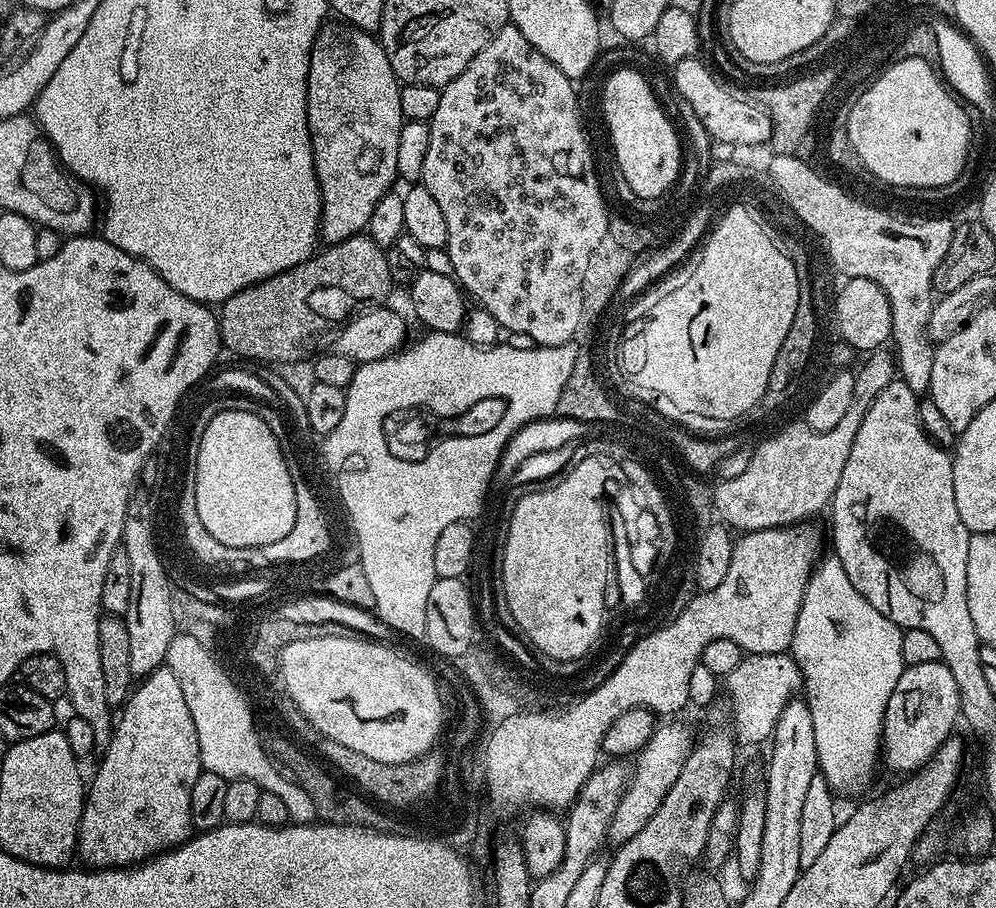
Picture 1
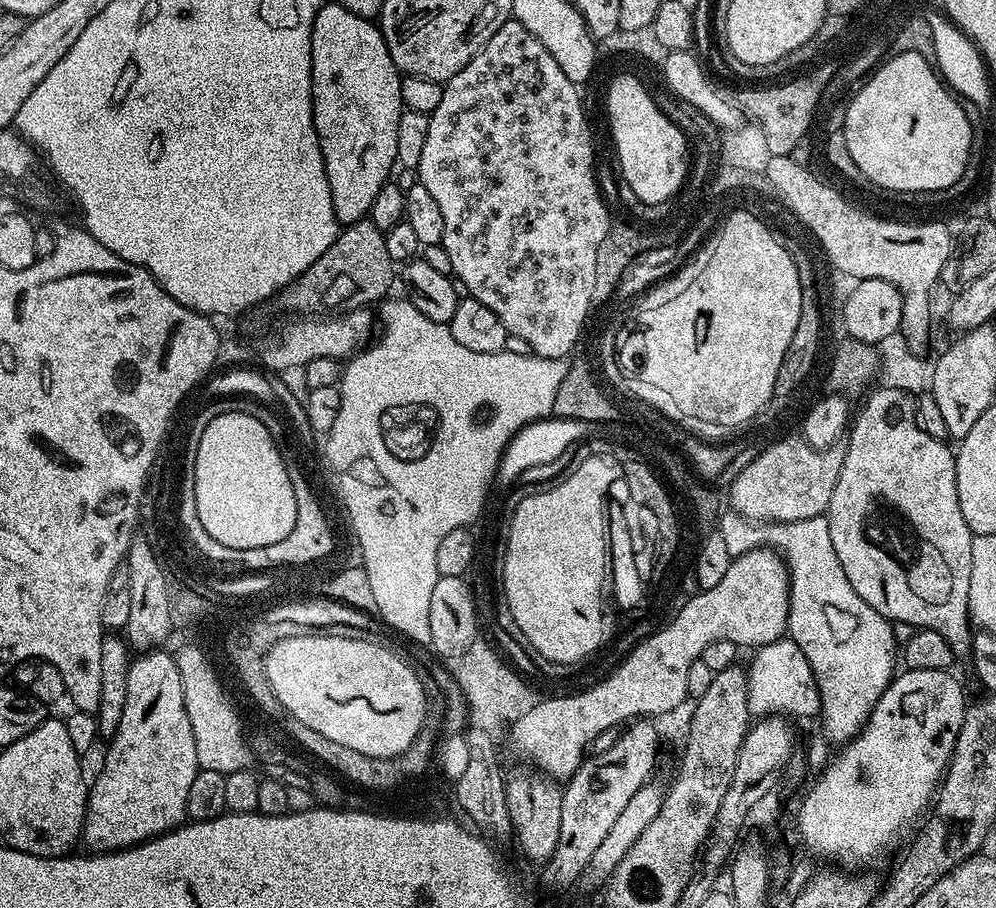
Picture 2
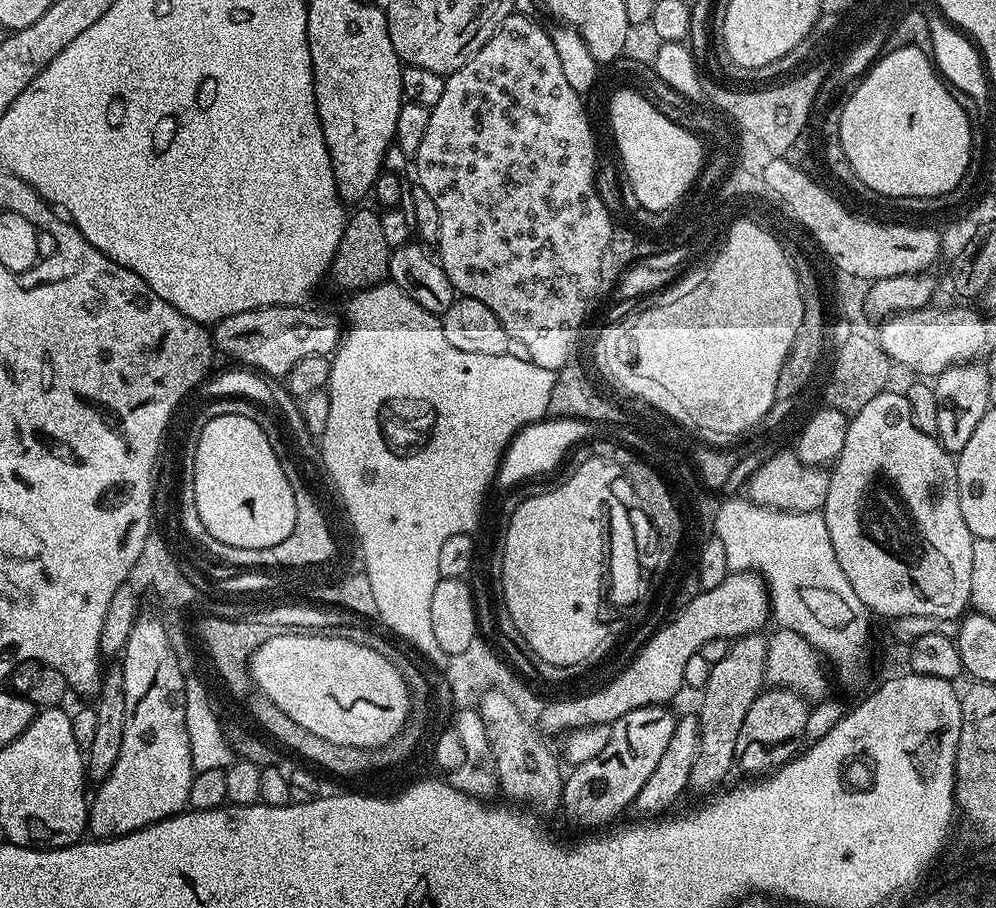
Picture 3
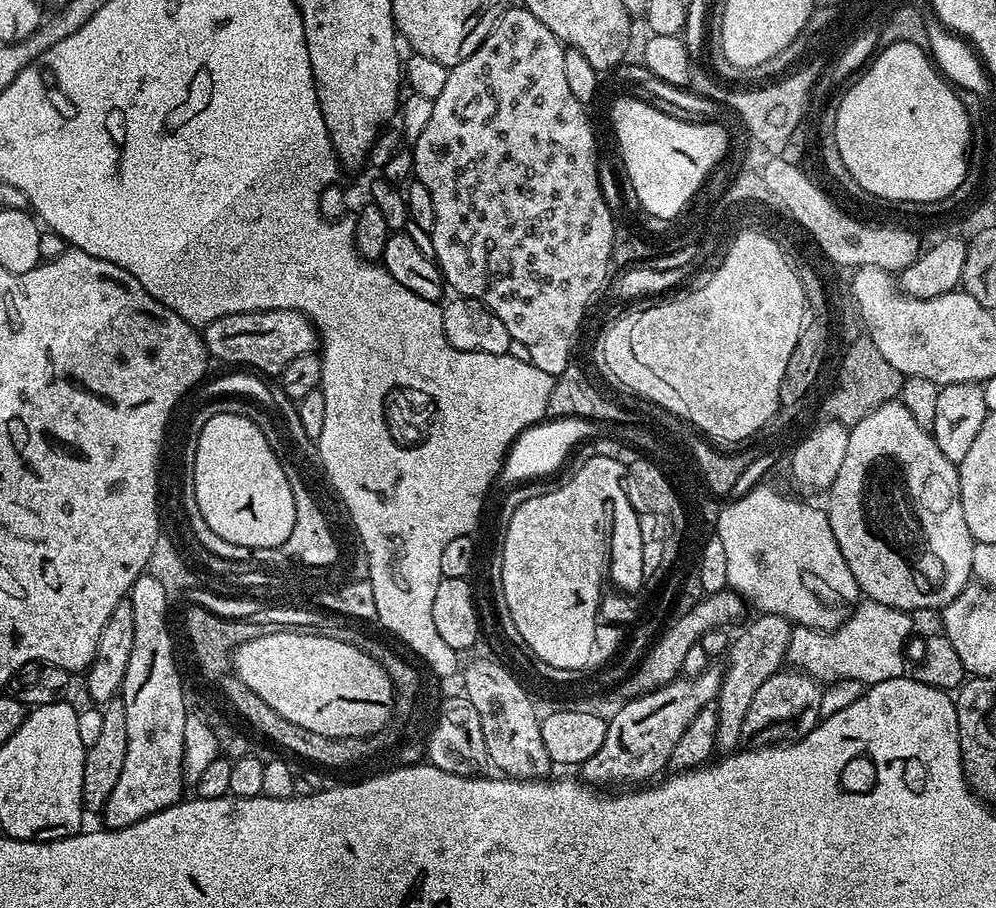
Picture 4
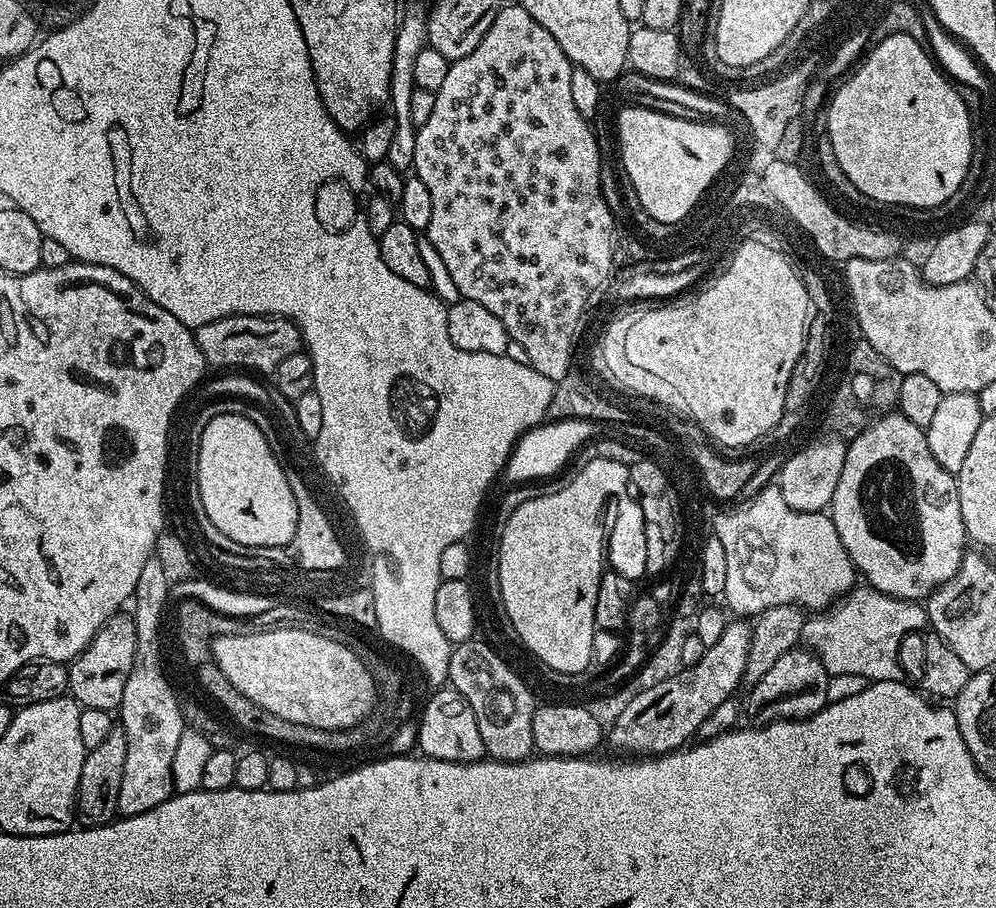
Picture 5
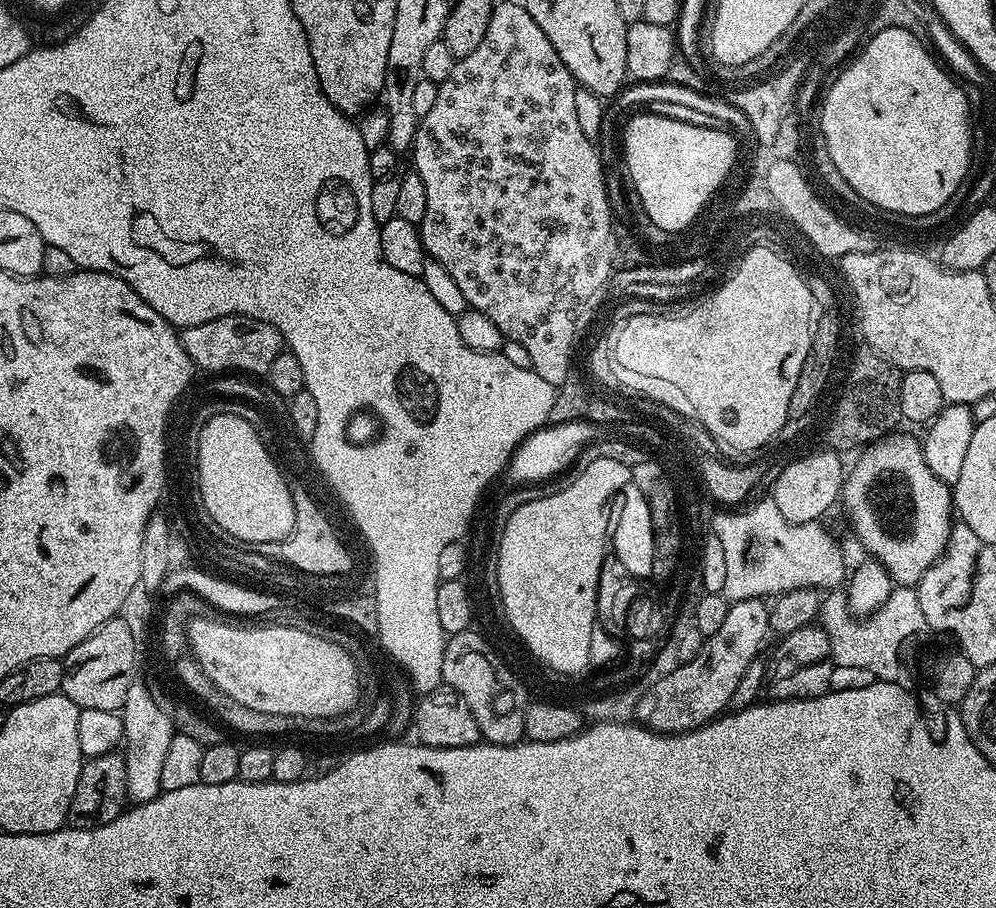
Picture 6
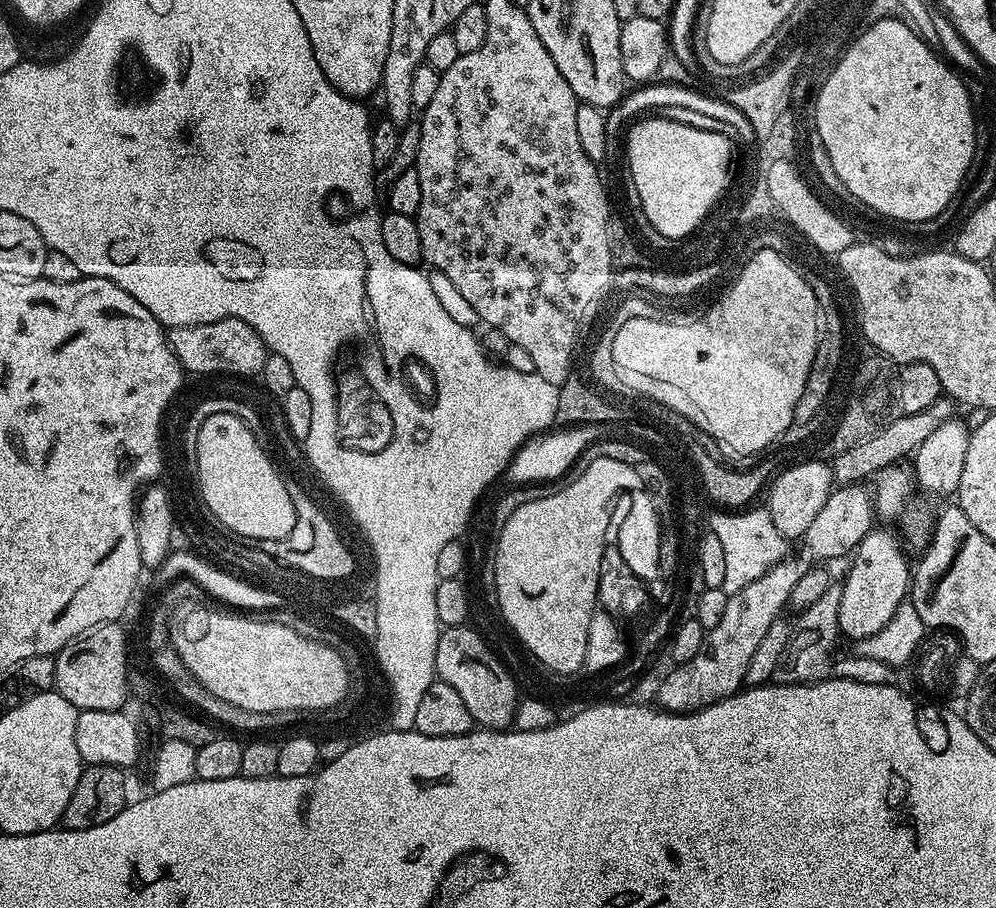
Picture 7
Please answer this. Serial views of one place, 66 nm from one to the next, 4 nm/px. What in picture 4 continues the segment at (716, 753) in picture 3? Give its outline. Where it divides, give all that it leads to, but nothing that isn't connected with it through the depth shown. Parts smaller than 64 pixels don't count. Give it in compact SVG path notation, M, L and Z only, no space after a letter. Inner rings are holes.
M760 614L755 618L757 620L750 621L737 636L735 633L728 645L726 653L728 665L723 665L720 689L714 701L716 747L720 750L732 750L741 743L742 722L751 702L759 696L762 684L776 672L781 671L786 660L793 625L785 616Z

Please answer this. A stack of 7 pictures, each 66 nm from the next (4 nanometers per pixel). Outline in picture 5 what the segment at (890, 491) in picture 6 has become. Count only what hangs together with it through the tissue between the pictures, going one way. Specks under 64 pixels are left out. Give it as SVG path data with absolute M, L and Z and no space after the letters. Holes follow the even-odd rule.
M899 410L889 411L879 419L873 421L868 428L862 430L857 437L847 441L845 450L845 465L842 467L841 477L838 479L838 486L834 489L832 503L830 505L830 515L834 526L838 530L838 538L842 538L842 546L848 552L848 557L852 559L852 566L861 577L866 579L867 587L876 589L884 595L893 596L894 599L911 600L917 602L927 601L928 597L950 578L954 578L956 571L960 569L960 563L966 551L966 533L962 522L962 506L960 505L960 495L956 485L957 477L953 473L947 472L930 454L930 446L925 429L914 426L910 418L906 418Z

